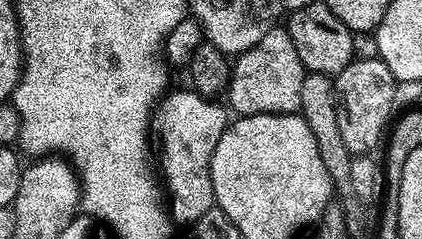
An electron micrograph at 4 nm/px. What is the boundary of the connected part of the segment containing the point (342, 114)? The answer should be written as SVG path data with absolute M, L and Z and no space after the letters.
M379 57L369 60L354 58L349 65L345 65L345 69L341 69L339 75L334 76L333 82L335 85L335 104L337 104L337 121L341 125L341 138L345 141L345 149L349 149L349 153L353 157L370 156L374 152L371 150L378 143L380 146L384 142L385 132L392 122L391 110L395 107L396 79Z

